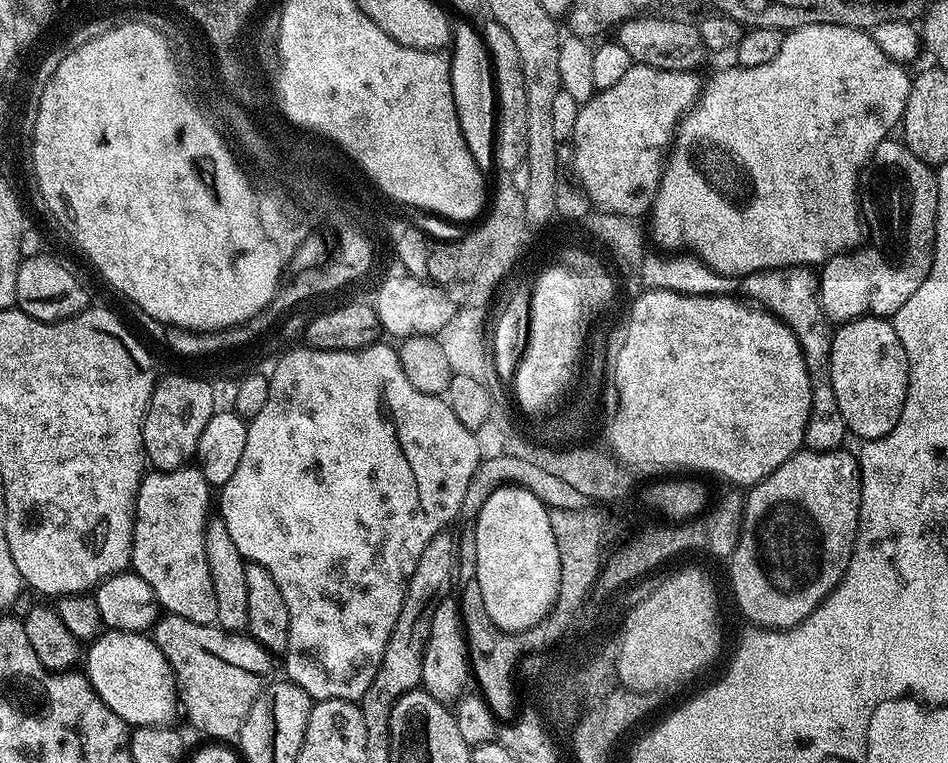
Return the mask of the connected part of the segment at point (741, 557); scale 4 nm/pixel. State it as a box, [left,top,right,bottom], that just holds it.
[728,450,862,630]

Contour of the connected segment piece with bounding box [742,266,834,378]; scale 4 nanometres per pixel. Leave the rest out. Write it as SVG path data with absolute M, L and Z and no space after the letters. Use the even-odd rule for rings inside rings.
M808 266L767 268L743 277L742 288L753 296L751 299L759 307L771 312L779 320L783 320L784 325L798 338L811 376L814 378L827 377L828 355L832 349L834 328L820 305L820 282L817 273Z

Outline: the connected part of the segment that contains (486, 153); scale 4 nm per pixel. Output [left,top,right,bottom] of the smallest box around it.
[449,23,495,174]

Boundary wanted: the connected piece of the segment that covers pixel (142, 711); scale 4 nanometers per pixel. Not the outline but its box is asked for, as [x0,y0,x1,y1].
[86,631,178,726]

